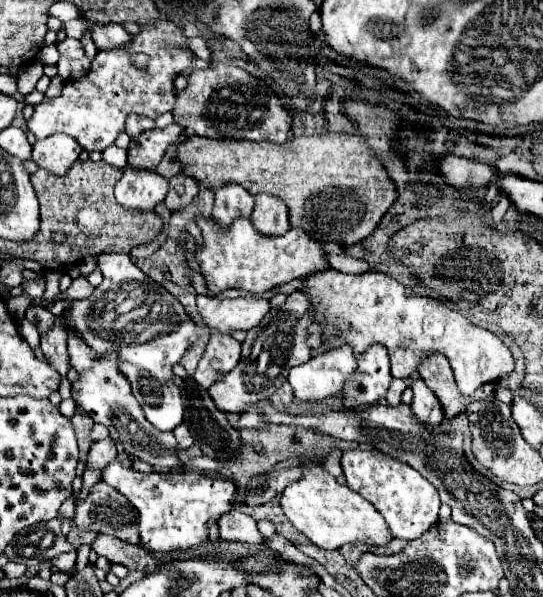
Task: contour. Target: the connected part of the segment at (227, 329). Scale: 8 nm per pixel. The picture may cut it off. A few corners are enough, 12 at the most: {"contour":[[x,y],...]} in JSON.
{"contour":[[198,295],[210,329],[232,333],[256,327],[270,301]]}

